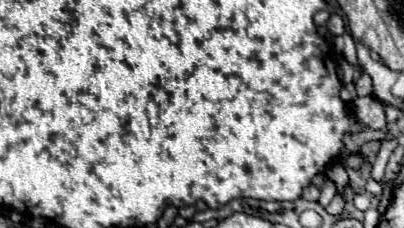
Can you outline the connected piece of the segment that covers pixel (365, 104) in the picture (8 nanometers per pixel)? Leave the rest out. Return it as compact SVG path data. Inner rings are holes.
M365 96L365 98L357 98L353 102L353 110L357 114L357 118L369 126L369 128L379 128L377 124L381 124L381 128L387 124L385 120L385 108L381 102L377 102L377 98L373 96Z

